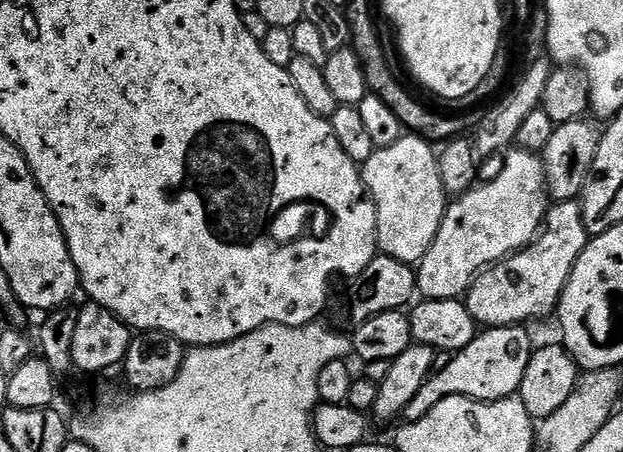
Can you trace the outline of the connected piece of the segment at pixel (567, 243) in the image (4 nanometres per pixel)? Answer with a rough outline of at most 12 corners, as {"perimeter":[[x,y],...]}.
{"perimeter":[[578,201],[467,289],[480,327],[556,313],[589,241]]}

